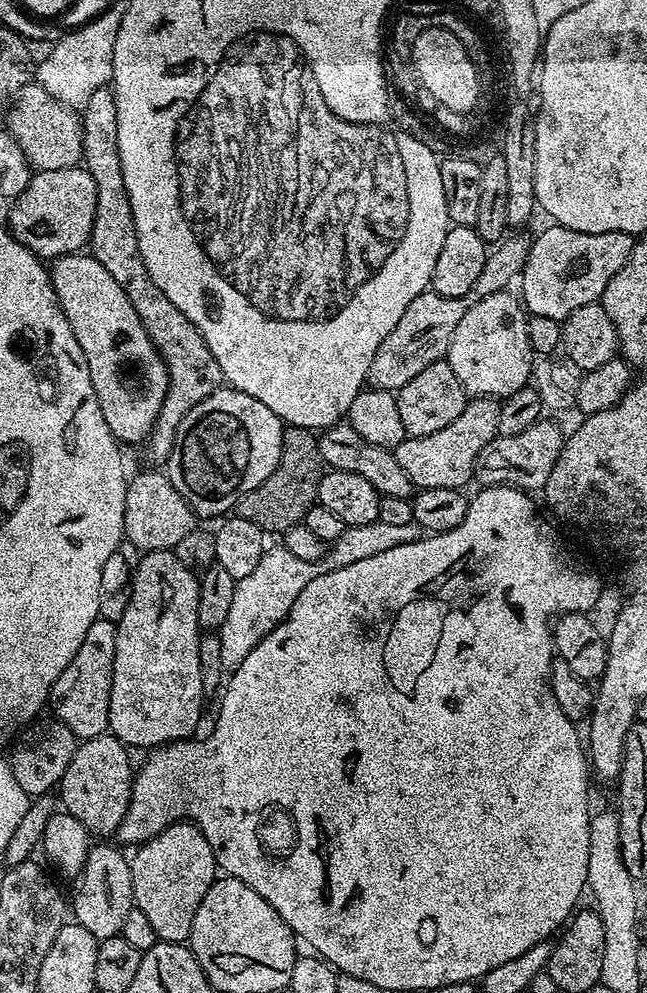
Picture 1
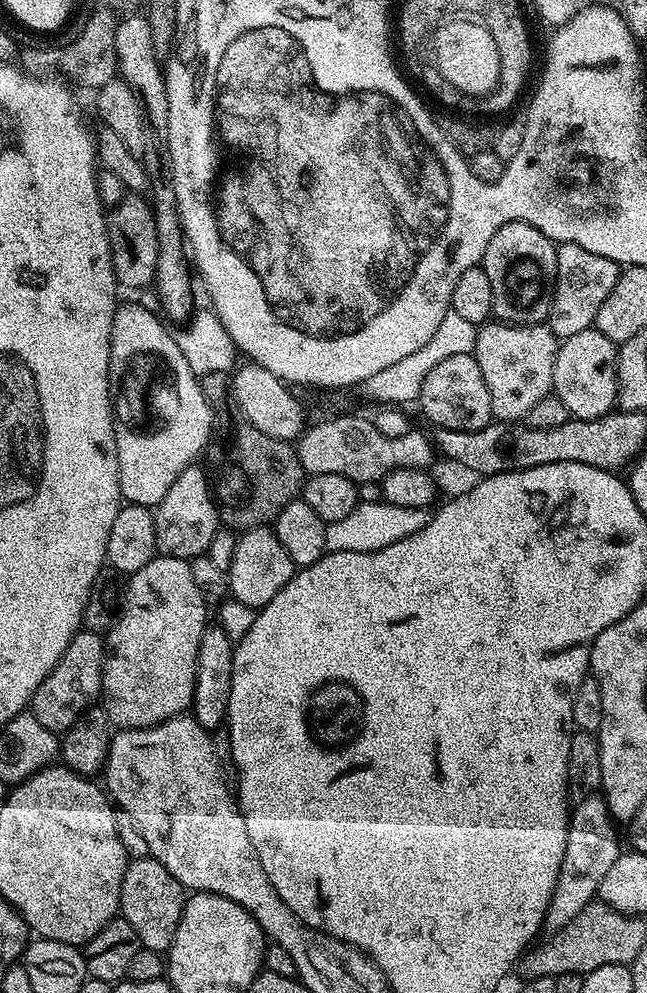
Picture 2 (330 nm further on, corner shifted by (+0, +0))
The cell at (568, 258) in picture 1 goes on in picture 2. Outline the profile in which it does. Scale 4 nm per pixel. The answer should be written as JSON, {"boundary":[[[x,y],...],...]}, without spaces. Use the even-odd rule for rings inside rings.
{"boundary":[[[557,243],[556,253],[556,287],[552,289],[552,310],[546,323],[556,337],[563,338],[595,325],[598,306],[602,306],[602,302],[606,302],[606,294],[614,290],[622,268],[610,258],[590,254],[590,250],[582,250],[582,246],[577,244]]]}

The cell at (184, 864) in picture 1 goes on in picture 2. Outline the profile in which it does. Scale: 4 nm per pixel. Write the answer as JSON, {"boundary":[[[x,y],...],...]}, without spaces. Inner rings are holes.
{"boundary":[[[151,858],[132,860],[122,878],[119,915],[134,926],[134,934],[138,934],[142,948],[164,954],[174,942],[185,899],[185,888],[176,881],[174,874],[170,874],[170,870],[166,870],[166,866],[162,866],[162,862]]]}

